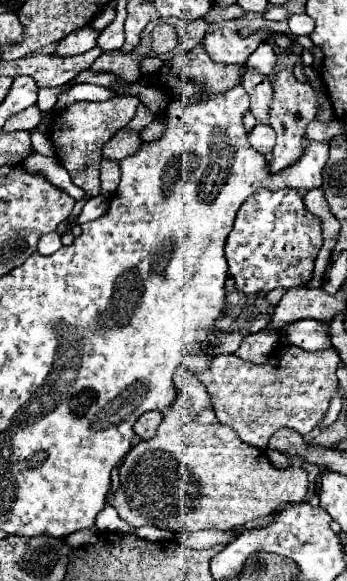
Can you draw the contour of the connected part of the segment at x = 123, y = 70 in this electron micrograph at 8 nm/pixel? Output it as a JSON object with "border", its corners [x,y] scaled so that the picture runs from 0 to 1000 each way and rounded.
{"border":[[[447,36],[427,40],[403,64],[403,74],[386,88],[357,91],[357,88],[300,88],[271,108],[265,108],[265,122],[317,122],[346,129],[352,136],[363,136],[369,143],[392,143],[403,136],[403,105],[415,98],[438,96],[432,84],[432,57],[441,53]]]}

